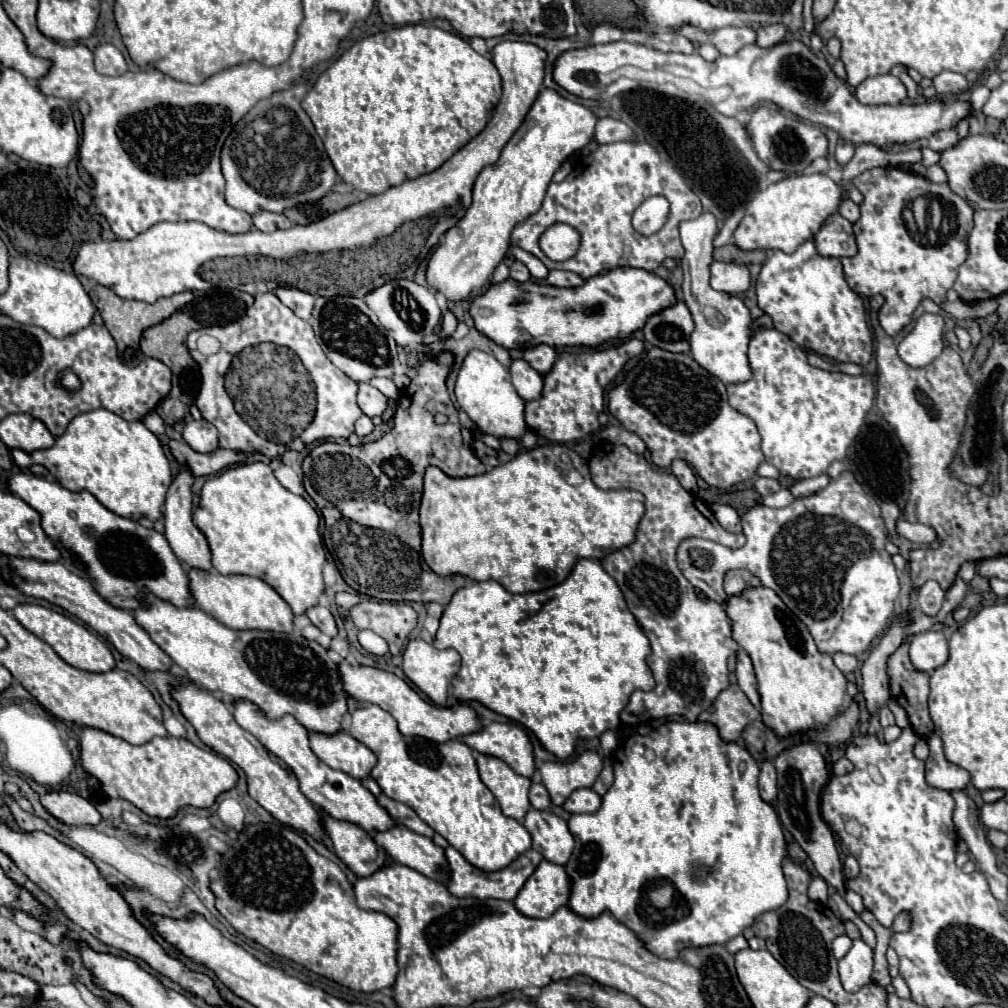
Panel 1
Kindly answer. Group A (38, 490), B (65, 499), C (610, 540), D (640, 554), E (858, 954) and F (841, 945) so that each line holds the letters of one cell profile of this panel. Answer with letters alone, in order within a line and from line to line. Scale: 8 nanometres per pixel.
A B
C
D
E
F

